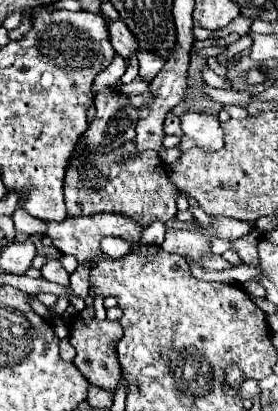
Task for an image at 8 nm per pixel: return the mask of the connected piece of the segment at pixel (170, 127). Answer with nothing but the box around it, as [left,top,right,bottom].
[164,111,182,137]

